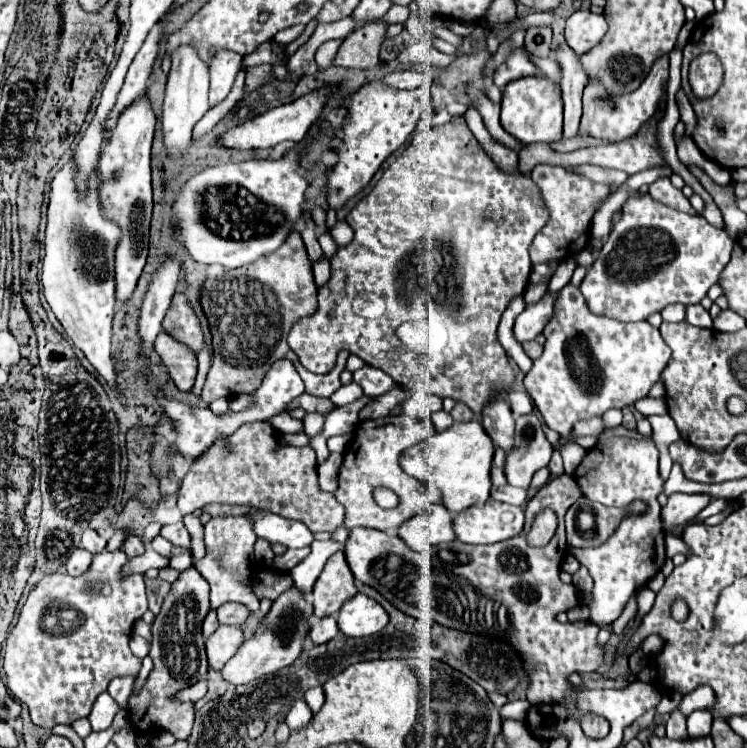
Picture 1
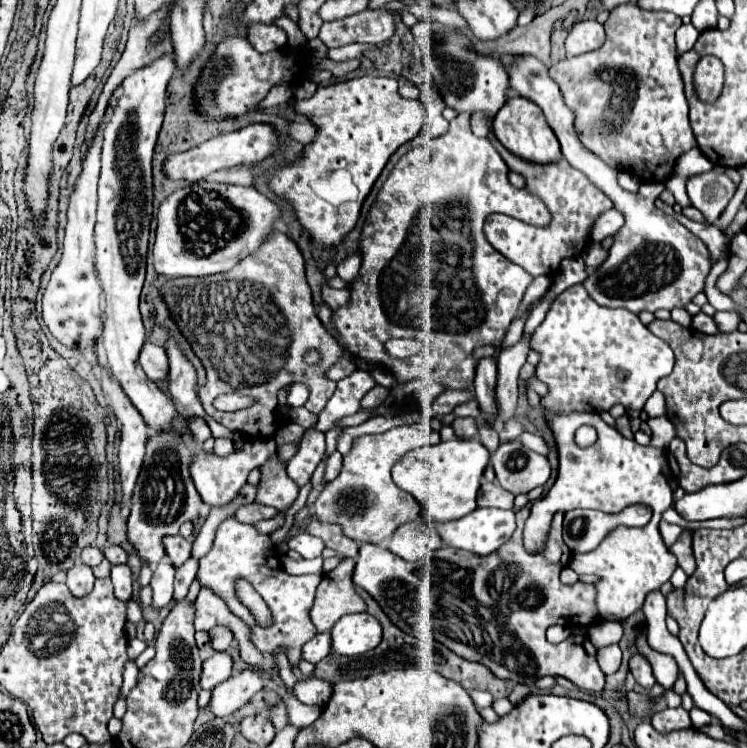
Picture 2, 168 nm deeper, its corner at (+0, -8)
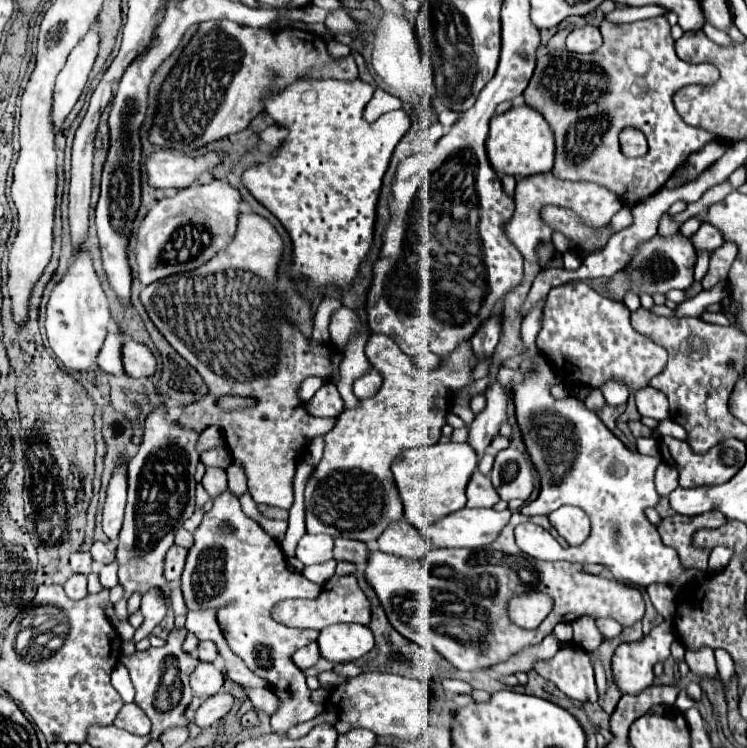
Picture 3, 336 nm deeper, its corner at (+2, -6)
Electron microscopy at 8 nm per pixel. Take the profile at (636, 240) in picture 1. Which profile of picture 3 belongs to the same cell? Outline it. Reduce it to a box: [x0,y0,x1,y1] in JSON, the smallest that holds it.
[609,235,697,301]

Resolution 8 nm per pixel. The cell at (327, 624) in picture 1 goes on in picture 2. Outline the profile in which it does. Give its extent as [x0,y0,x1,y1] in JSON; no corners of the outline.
[303,633,331,665]

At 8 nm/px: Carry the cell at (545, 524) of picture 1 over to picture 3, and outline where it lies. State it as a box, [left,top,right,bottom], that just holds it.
[513,351,703,589]

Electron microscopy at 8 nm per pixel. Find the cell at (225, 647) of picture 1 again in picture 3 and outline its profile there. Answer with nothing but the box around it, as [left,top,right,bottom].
[191,663,223,701]

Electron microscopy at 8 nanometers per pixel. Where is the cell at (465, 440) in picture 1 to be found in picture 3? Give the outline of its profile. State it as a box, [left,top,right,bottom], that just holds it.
[391,443,477,529]

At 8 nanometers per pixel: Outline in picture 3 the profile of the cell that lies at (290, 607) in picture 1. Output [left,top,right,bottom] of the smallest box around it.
[193,693,233,729]

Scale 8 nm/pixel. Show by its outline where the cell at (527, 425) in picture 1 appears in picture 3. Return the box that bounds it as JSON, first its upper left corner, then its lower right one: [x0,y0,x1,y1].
[491,447,533,501]

